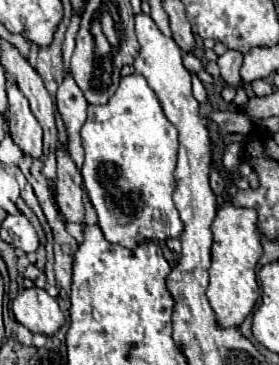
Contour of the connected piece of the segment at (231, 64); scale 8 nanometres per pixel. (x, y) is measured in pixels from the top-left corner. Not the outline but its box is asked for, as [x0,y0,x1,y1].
[218,50,242,86]

